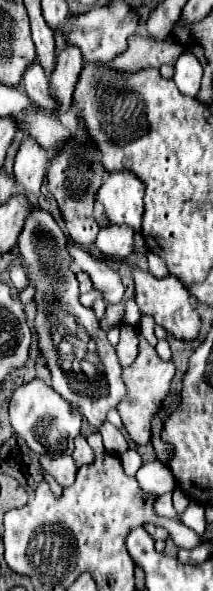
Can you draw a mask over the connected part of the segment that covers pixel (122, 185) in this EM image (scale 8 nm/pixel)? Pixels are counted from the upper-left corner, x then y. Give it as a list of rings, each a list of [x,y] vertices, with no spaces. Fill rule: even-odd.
[[[116,171],[104,177],[102,187],[96,193],[96,201],[104,207],[104,213],[114,225],[130,225],[140,231],[144,213],[144,185],[132,175],[132,171]]]

